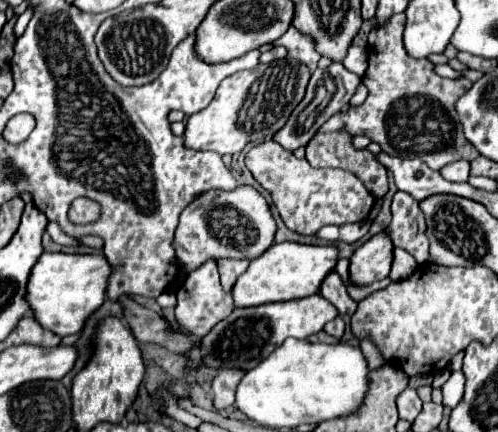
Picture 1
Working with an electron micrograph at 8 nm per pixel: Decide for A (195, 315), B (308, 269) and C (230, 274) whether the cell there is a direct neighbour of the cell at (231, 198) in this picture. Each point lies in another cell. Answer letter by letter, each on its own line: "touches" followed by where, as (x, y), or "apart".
A: touches (202, 264)
B: touches (263, 252)
C: touches (234, 258)

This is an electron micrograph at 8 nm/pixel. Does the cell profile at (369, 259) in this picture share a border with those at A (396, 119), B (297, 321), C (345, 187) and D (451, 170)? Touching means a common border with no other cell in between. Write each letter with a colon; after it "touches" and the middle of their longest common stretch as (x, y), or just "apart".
A: apart
B: apart
C: apart
D: apart

